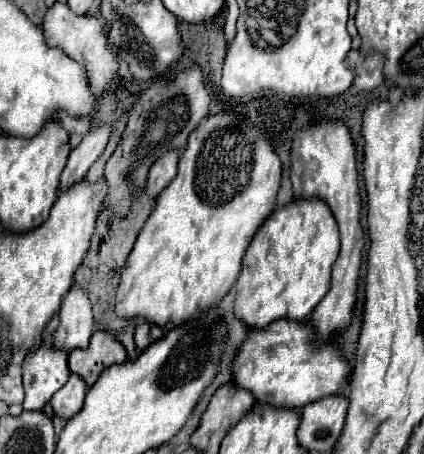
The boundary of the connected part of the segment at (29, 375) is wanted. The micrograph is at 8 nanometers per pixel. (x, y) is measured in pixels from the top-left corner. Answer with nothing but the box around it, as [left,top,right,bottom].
[23,340,69,410]

